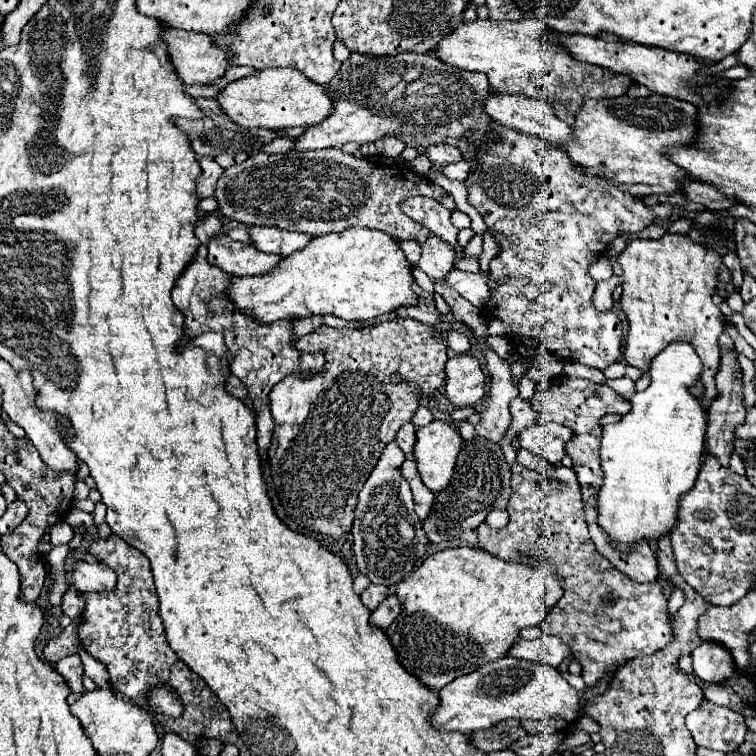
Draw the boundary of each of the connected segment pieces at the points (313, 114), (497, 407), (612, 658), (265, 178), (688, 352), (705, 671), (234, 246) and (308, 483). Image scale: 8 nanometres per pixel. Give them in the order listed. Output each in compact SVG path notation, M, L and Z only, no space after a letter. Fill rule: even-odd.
M267 68L261 72L255 72L249 78L235 80L227 84L221 94L217 96L217 102L221 110L233 122L247 128L291 128L291 126L315 126L327 118L327 114L333 112L331 96L327 94L327 88L323 84L311 82L305 74L301 74L297 68Z
M487 350L485 358L487 358L487 368L491 372L489 406L481 414L481 422L475 426L475 430L477 430L477 434L483 434L493 444L499 444L511 426L509 402L515 396L519 396L519 390L511 382L511 372L509 372L507 360L501 360L493 350Z
M515 464L515 466L511 468L511 490L513 490L513 494L511 494L511 498L509 498L509 506L507 506L507 512L509 512L509 518L511 518L511 520L509 520L509 524L507 524L505 528L501 528L501 530L495 530L495 528L489 528L487 524L481 524L481 528L477 528L479 544L481 544L483 550L487 550L489 554L493 554L493 556L497 556L497 558L501 558L501 560L523 562L523 564L535 564L537 560L543 560L553 572L557 572L557 574L561 576L561 584L563 584L565 594L563 594L563 598L561 598L561 600L547 612L547 618L539 624L539 628L541 628L545 634L549 634L549 636L557 636L557 638L561 638L563 642L567 642L567 646L571 646L573 656L575 656L575 658L581 662L581 666L583 666L583 674L581 674L581 676L583 676L585 684L587 684L589 688L593 688L593 686L597 686L597 684L601 682L601 678L611 676L611 674L613 674L619 666L623 666L625 662L629 662L629 660L633 660L633 658L637 658L637 656L655 654L657 650L661 650L661 648L665 648L669 642L673 642L673 630L671 630L669 616L667 616L667 602L669 602L669 598L665 596L663 586L659 584L659 580L645 582L645 584L635 582L635 580L631 580L627 574L623 574L623 572L619 572L615 566L611 566L611 562L607 562L607 558L603 558L603 556L595 550L595 544L593 544L591 536L587 534L587 522L585 522L585 510L583 510L581 486L579 486L579 482L577 482L577 474L573 472L573 468L567 468L567 466L563 466L563 464L557 464L557 466L551 470L549 478L547 478L547 476L541 476L541 474L535 474L535 472L531 472L531 470L527 470L527 468ZM551 476L557 478L557 480L561 480L561 482L565 482L567 486L565 486L563 490L553 490L551 484L549 484L549 478L551 478Z
M323 148L323 150L289 152L289 154L259 152L255 156L249 156L245 162L227 168L215 188L219 212L231 220L249 226L277 226L283 230L295 230L313 236L341 232L351 226L363 226L363 228L383 230L397 240L413 238L423 242L429 236L429 230L423 228L419 222L411 220L409 216L405 216L399 208L403 198L417 196L417 194L441 198L445 190L435 182L431 182L429 178L411 172L407 166L379 166L367 158L355 158L353 154L345 154L341 148Z
M675 340L665 350L661 350L651 362L657 362L657 384L651 384L645 392L633 394L631 412L625 414L617 424L603 426L601 438L601 468L605 472L603 486L597 496L599 526L611 536L617 550L629 550L633 542L659 538L671 532L675 524L675 512L679 494L689 490L699 474L701 458L705 452L705 434L709 422L709 410L701 404L697 396L689 390L701 380L703 364L695 354L691 342Z
M701 642L693 652L693 672L711 684L721 684L735 672L731 652L719 642Z
M229 236L213 238L209 246L209 262L233 276L267 274L273 268L277 268L281 260L281 254L259 252L253 246L231 240Z
M395 318L391 322L381 322L377 326L371 326L371 328L363 328L363 330L353 330L353 328L331 328L331 326L325 326L321 324L315 332L311 334L305 334L301 338L297 338L295 342L295 348L301 350L301 352L317 352L323 351L327 362L325 366L321 368L321 372L317 372L313 378L305 378L303 374L291 374L287 376L281 384L277 384L271 394L269 394L269 406L271 406L271 414L273 414L273 420L275 420L275 432L273 432L273 442L269 446L269 460L271 460L271 476L273 476L273 482L275 482L275 488L281 492L283 496L283 506L287 510L287 514L301 526L309 528L311 532L315 534L321 534L321 536L331 536L331 538L341 538L345 536L349 530L351 530L351 524L353 524L353 510L357 506L357 494L359 490L363 488L365 480L369 478L371 470L375 468L383 448L395 438L395 434L399 432L399 428L407 422L411 422L411 416L415 414L415 410L419 408L419 396L429 396L433 392L437 392L445 380L445 362L447 362L447 344L445 344L445 336L437 336L435 334L435 328L433 326L427 326L423 322L417 322L417 320L411 320L411 318ZM397 374L403 378L403 382L399 384L393 384L391 382L391 376Z

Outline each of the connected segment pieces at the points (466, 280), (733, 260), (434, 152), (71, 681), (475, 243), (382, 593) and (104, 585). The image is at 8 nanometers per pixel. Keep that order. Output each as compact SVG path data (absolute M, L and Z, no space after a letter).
M453 270L453 274L447 274L445 282L449 282L449 286L453 286L463 298L467 298L473 306L483 306L489 302L489 280L493 276L491 274L465 274L463 270Z
M727 252L727 254L723 256L723 264L731 270L731 274L733 274L733 284L739 288L739 286L741 286L741 280L743 280L743 272L741 272L737 254L735 254L735 252Z
M447 144L429 146L427 148L426 156L434 165L440 168L462 160L460 151L457 148Z
M71 654L71 656L61 658L61 660L55 664L55 670L67 680L71 692L83 692L83 684L81 684L83 664L81 664L79 654Z
M475 236L473 240L469 240L469 244L465 246L465 250L463 250L463 256L465 258L481 258L481 252L483 252L483 236Z
M371 584L371 586L361 594L361 600L363 600L363 604L365 604L369 610L375 610L387 596L389 596L389 588L387 588L387 586L383 586L383 584Z
M77 562L71 584L81 592L99 592L99 590L113 590L117 582L117 574L103 564L87 564Z

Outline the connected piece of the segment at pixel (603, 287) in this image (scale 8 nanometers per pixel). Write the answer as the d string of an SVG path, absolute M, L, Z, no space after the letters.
M613 274L609 280L603 280L603 282L597 284L595 296L593 296L593 302L595 302L595 308L597 308L597 310L607 310L607 308L613 306L611 292L613 292L613 288L615 288L617 284L621 284L621 278L615 276L615 274Z

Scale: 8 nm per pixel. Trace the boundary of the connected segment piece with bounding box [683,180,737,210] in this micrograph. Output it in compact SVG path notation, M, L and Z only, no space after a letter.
M697 180L683 182L683 190L691 202L703 204L711 210L725 210L725 208L731 208L737 204L735 198L727 198L727 196L719 194L719 190L715 190L715 186L707 184L707 182L697 182Z

